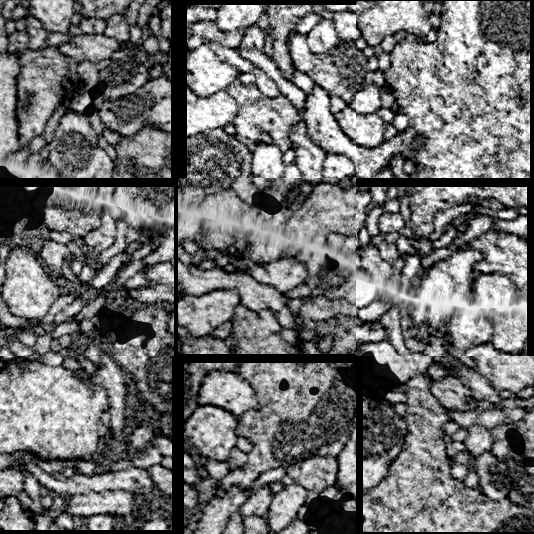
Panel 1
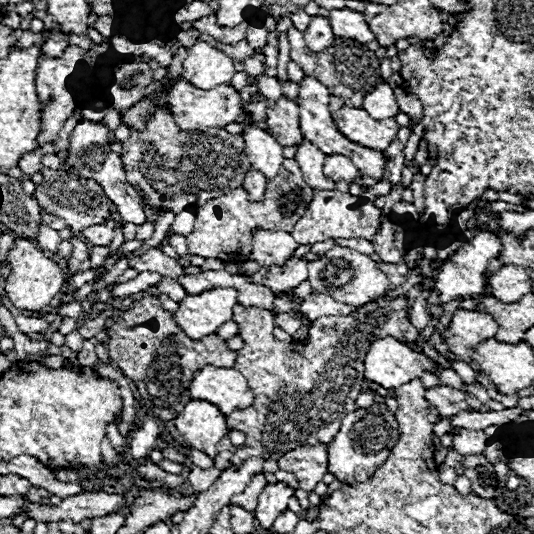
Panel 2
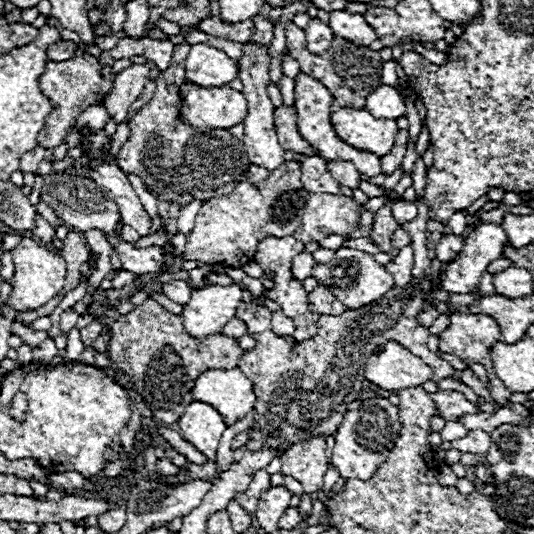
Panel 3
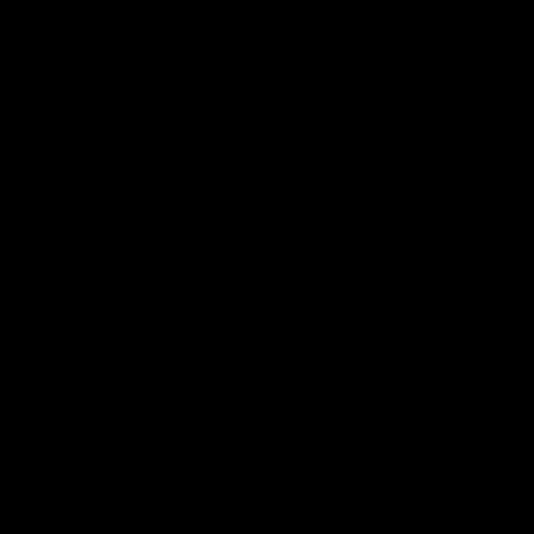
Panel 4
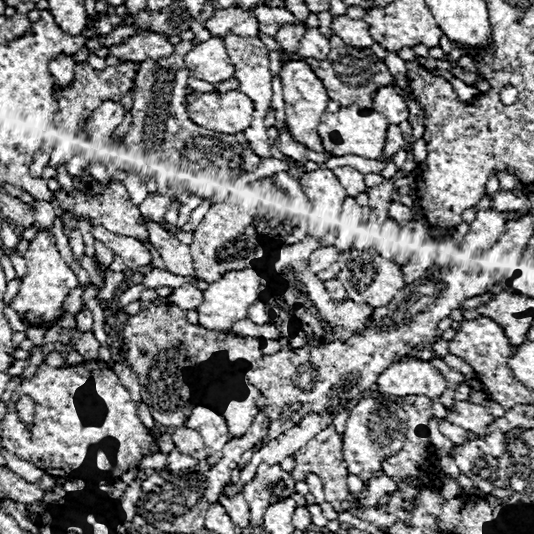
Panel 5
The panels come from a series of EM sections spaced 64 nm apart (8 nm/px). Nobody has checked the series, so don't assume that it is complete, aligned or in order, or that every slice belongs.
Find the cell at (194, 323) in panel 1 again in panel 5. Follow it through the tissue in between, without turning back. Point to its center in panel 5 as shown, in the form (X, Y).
(227, 301)

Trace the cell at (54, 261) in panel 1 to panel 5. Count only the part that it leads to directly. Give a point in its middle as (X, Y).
(44, 216)

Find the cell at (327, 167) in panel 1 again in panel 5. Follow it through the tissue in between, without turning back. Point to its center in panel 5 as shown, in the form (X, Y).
(352, 180)

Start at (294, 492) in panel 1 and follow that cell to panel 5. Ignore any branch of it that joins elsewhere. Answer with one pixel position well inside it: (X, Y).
(278, 519)

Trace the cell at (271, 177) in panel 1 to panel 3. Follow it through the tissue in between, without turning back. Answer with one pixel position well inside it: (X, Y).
(261, 146)

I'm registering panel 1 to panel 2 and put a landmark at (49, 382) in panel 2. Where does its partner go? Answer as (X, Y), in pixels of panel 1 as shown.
(48, 379)

